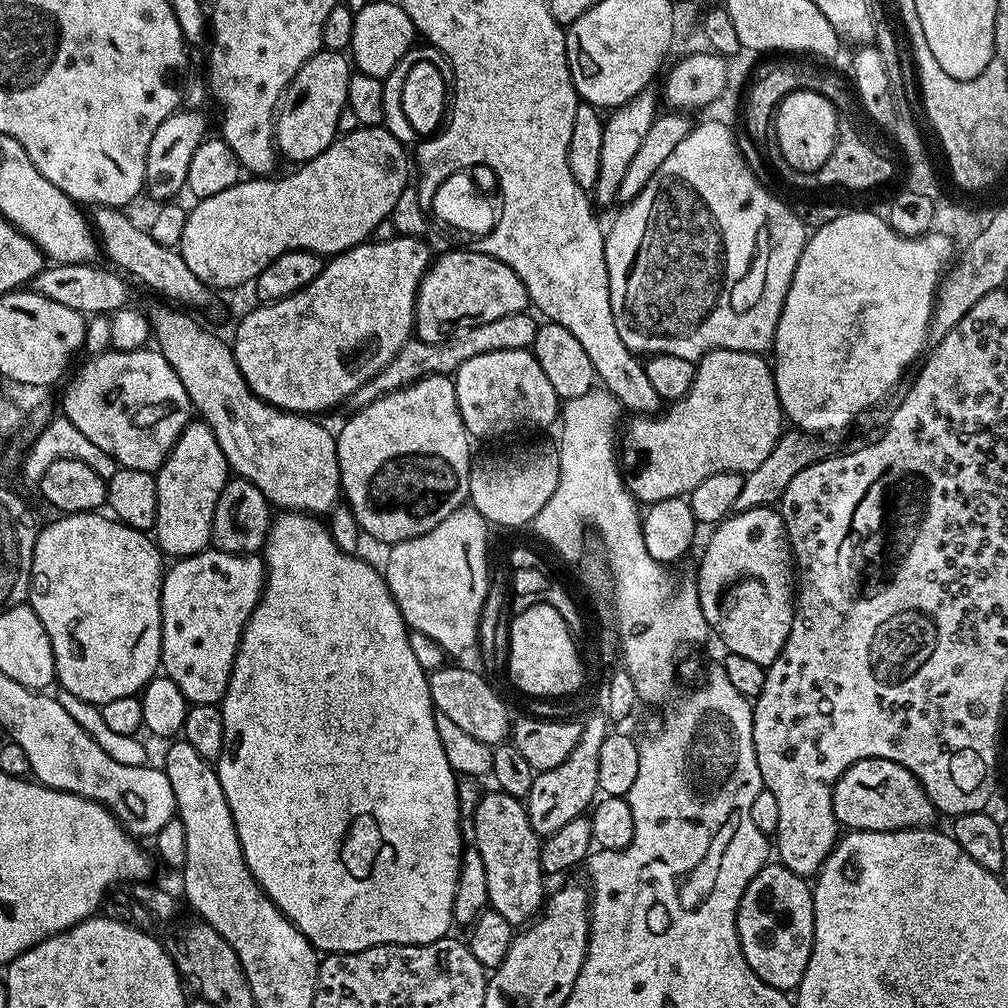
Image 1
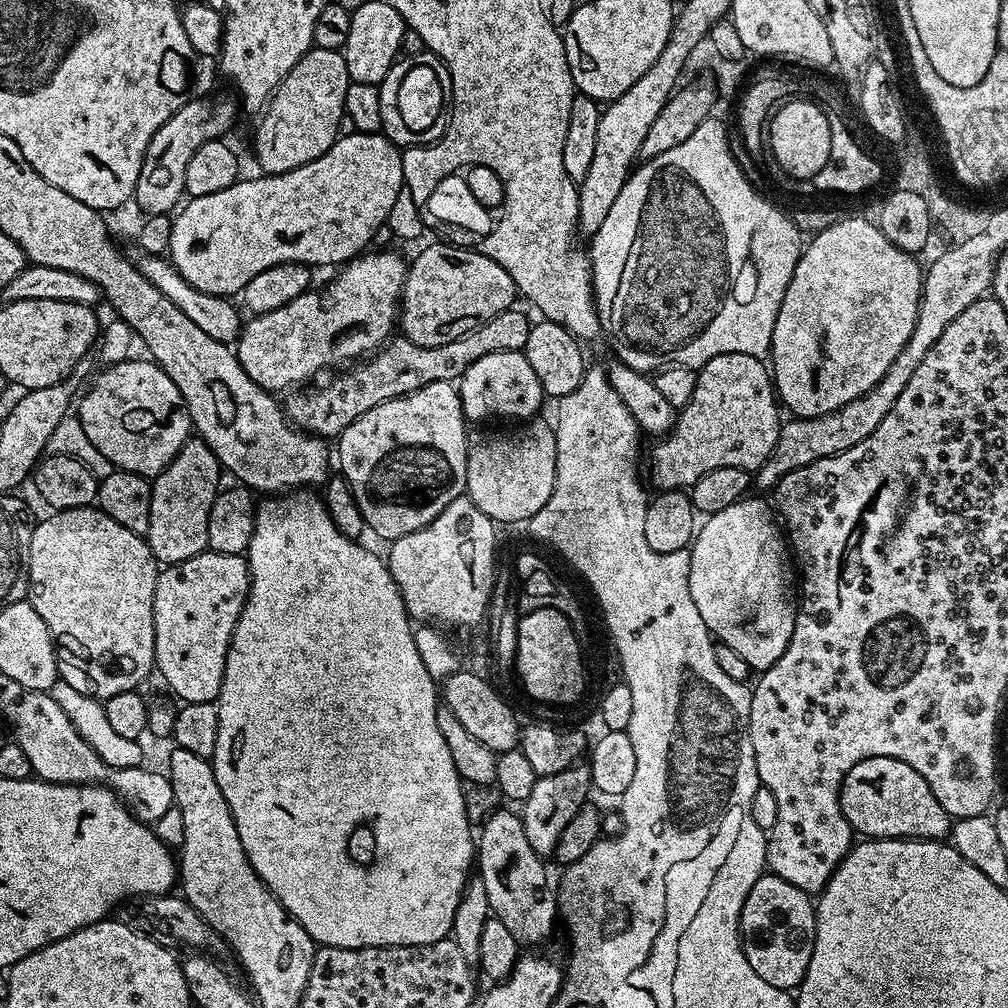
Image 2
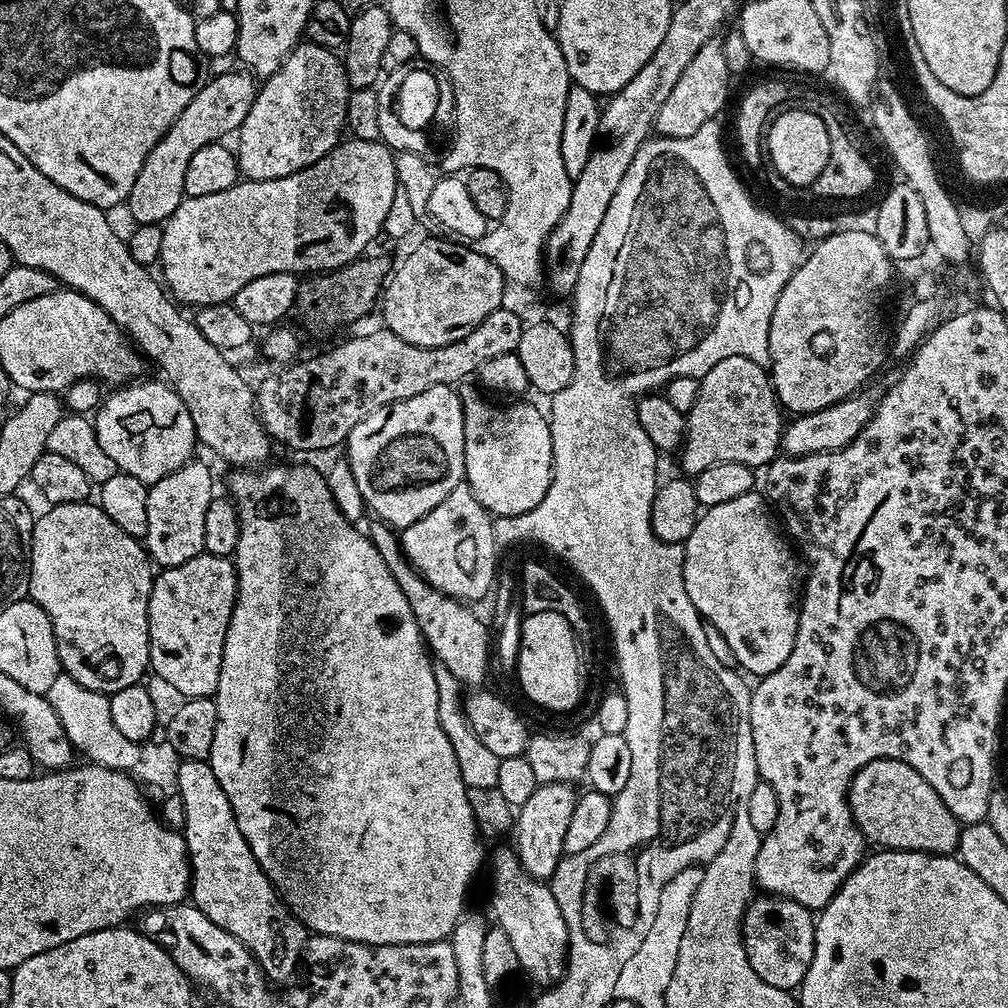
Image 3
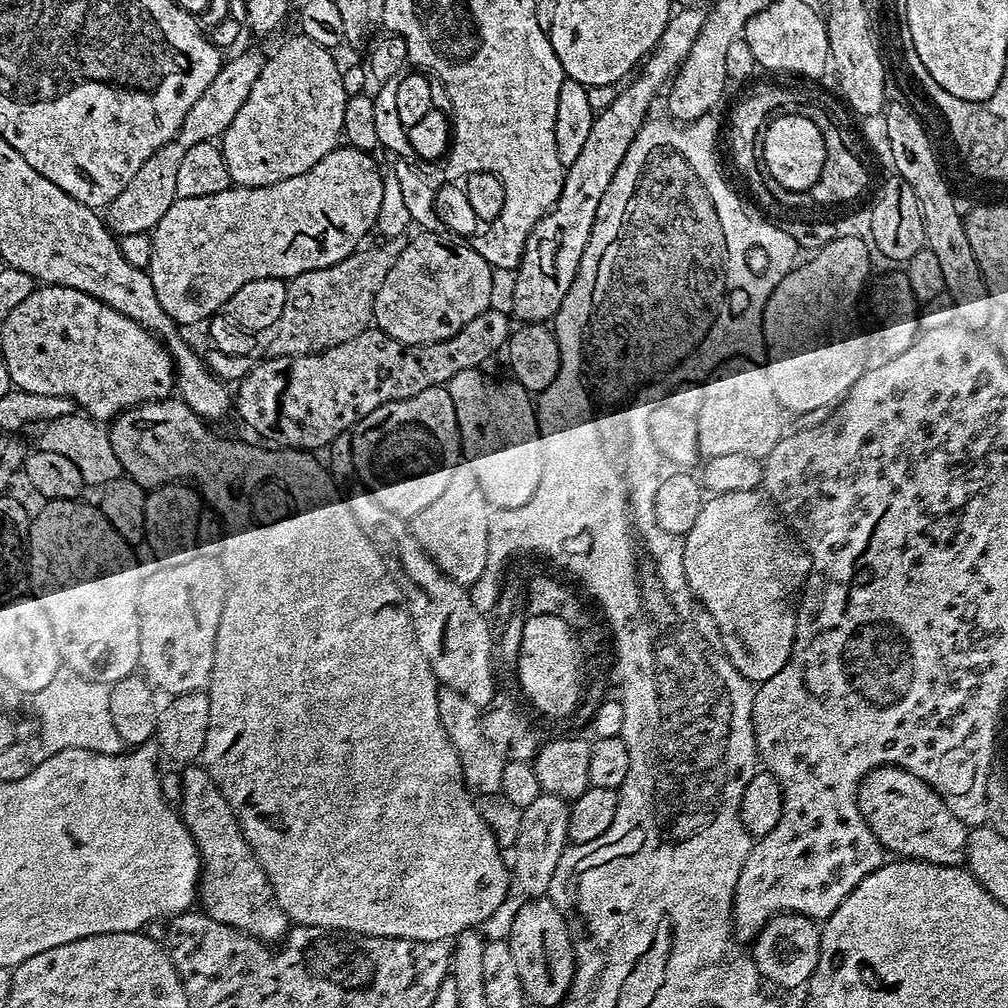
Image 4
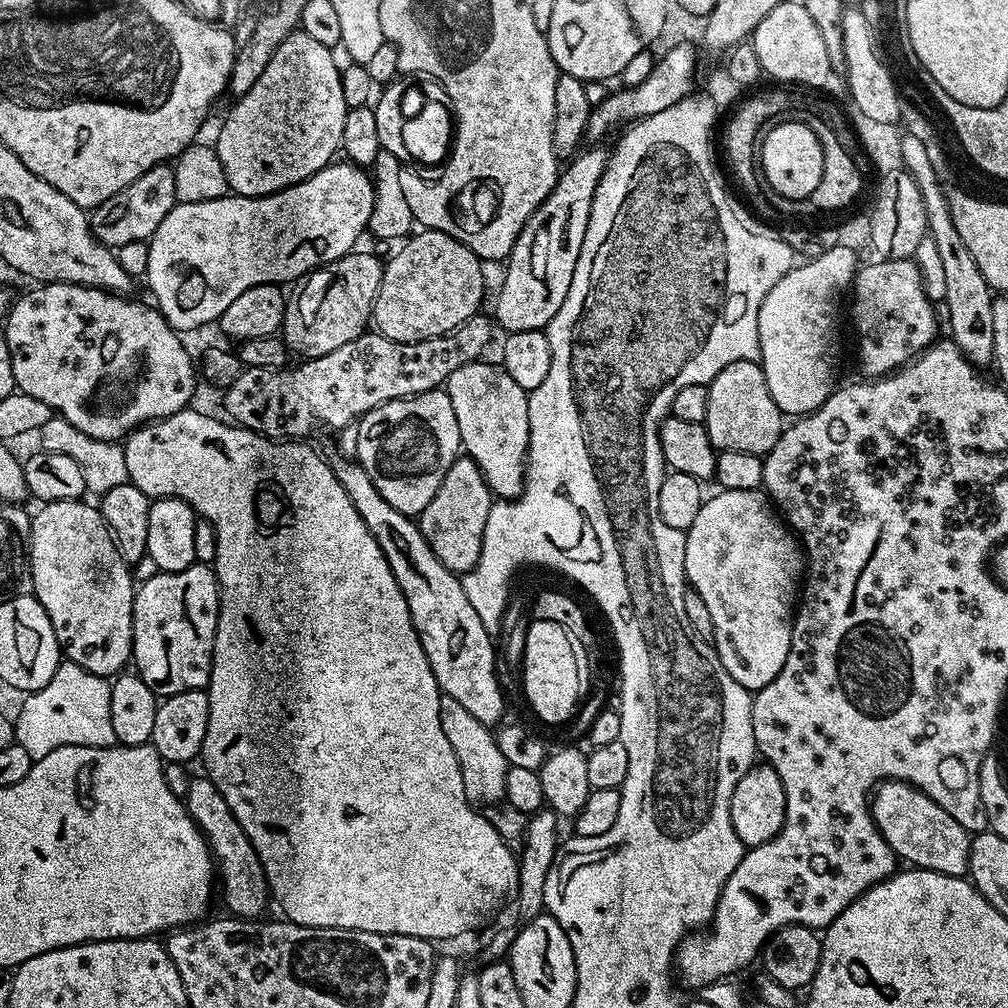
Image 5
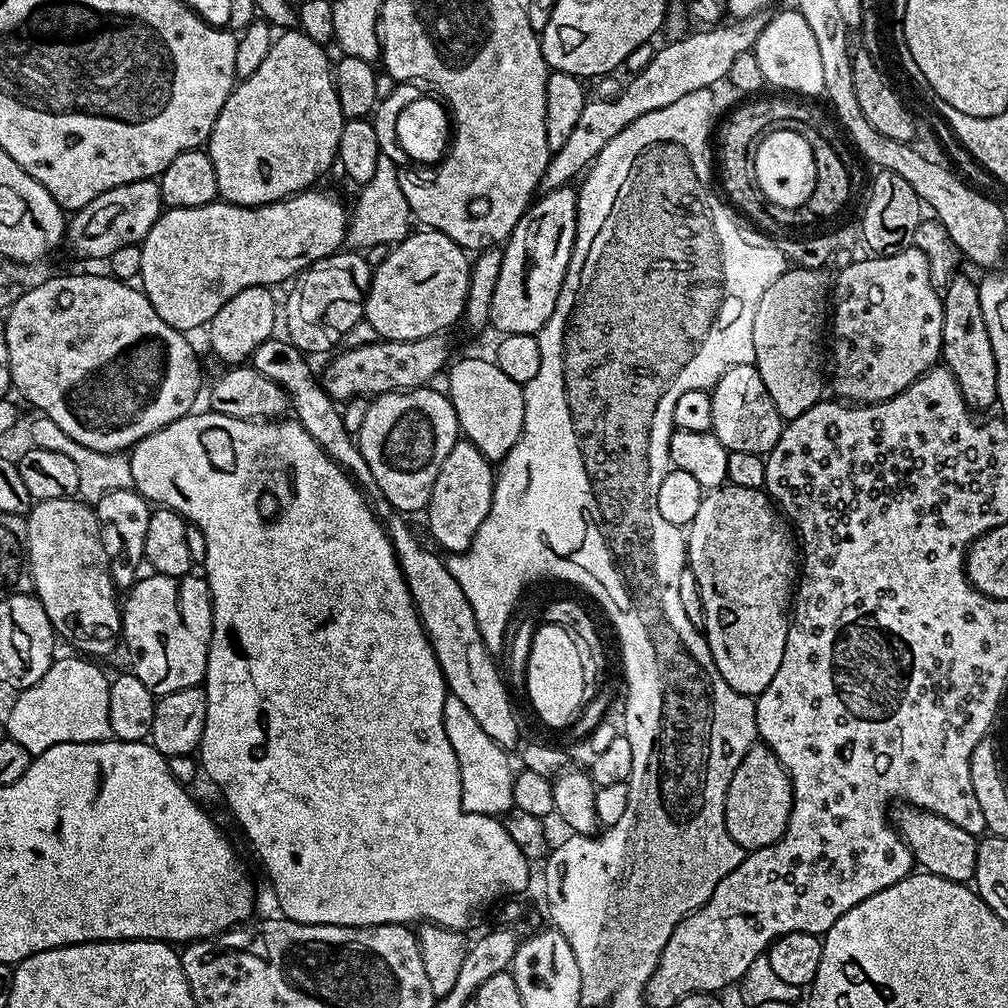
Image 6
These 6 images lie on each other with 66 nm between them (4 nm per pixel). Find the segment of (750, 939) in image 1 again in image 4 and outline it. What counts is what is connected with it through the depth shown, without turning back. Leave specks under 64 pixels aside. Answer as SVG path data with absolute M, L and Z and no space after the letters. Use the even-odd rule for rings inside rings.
M782 912L764 924L764 929L751 941L750 955L761 977L780 988L803 989L814 974L820 957L821 925L797 912Z

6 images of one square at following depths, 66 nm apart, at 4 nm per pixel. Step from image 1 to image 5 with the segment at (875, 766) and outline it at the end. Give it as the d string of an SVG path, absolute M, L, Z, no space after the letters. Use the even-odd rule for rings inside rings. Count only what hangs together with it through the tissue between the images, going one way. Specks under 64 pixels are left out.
M886 780L876 785L871 797L870 807L872 820L877 830L886 838L901 861L917 868L934 870L938 874L951 876L968 876L968 863L970 862L970 846L972 836L934 798L921 795L920 805L916 808L918 793L913 784L901 780Z

